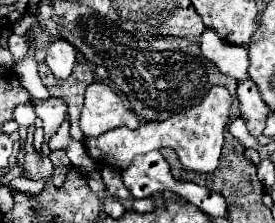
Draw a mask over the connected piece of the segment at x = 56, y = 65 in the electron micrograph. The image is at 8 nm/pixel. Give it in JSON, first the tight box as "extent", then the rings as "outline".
{"extent":[45,39,75,79],"outline":[[[63,39],[55,41],[49,49],[47,49],[47,57],[45,57],[45,63],[47,67],[55,73],[55,77],[59,79],[67,79],[73,71],[73,65],[75,65],[75,47]]]}

